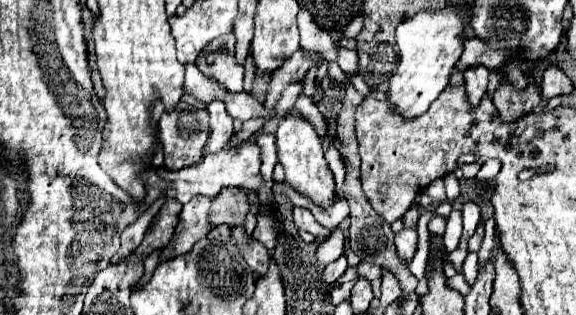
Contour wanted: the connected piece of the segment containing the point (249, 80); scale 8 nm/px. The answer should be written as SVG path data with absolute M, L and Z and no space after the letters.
M249 49L249 57L247 58L245 64L244 64L244 92L252 95L253 93L253 79L255 76L255 68L254 68L254 62L252 59L252 50Z

